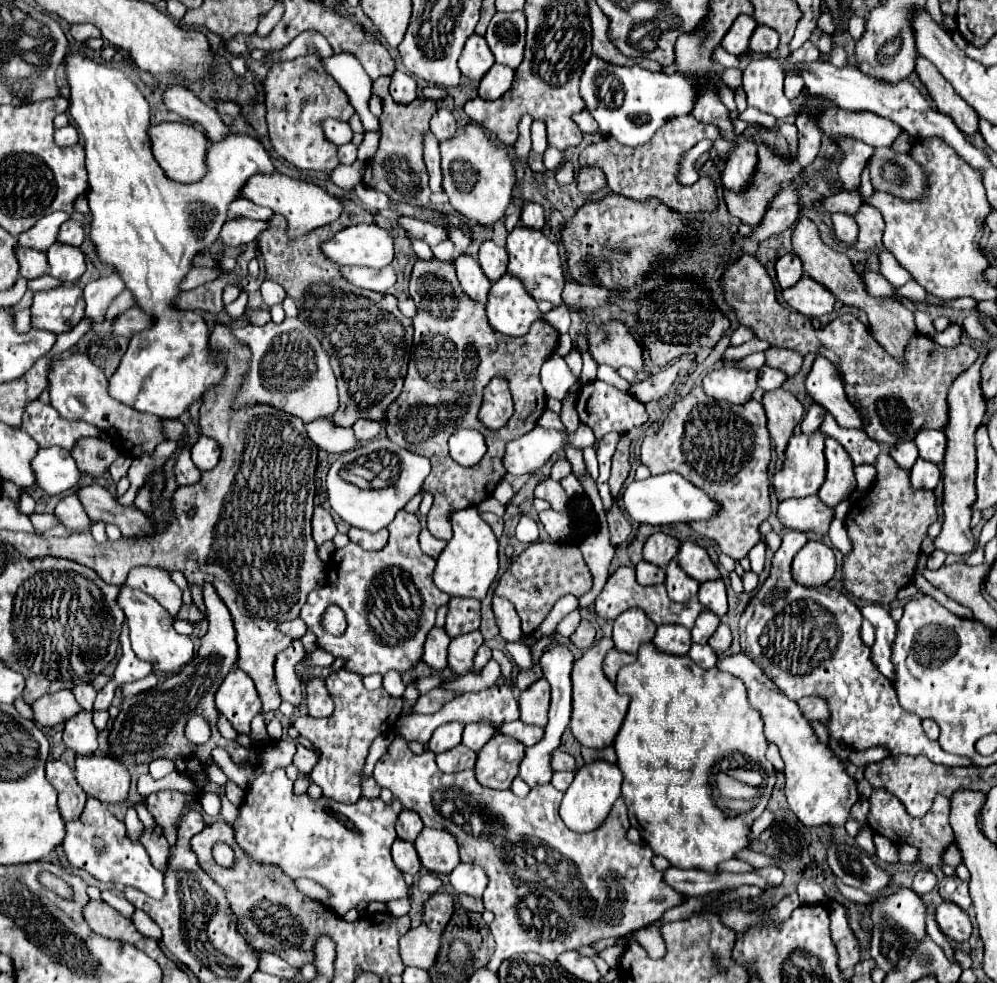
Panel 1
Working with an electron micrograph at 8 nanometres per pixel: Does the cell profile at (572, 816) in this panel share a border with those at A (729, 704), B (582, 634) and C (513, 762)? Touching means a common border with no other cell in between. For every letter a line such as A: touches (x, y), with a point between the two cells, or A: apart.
A: touches (622, 779)
B: apart
C: apart

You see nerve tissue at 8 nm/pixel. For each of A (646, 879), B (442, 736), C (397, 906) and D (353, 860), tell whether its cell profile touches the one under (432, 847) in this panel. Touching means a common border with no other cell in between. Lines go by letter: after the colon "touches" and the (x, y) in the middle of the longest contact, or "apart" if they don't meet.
A: touches (458, 848)
B: apart
C: apart
D: apart

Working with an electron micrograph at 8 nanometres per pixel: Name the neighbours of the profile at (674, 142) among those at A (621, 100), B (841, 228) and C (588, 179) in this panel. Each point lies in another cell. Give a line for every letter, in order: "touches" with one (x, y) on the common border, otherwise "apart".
A: touches (652, 135)
B: apart
C: touches (598, 168)

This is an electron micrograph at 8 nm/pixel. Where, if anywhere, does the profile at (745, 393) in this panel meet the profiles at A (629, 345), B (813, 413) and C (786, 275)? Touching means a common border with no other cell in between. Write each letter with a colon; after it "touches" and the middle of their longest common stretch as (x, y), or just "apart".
A: apart
B: apart
C: apart

